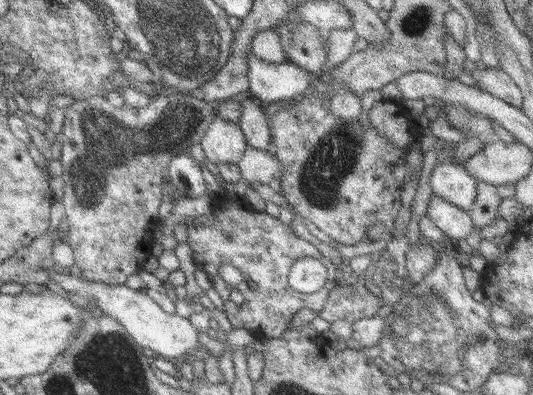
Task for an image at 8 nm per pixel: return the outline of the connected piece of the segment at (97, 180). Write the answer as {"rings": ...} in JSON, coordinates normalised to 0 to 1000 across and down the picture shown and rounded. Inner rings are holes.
{"rings":[[[325,230],[321,235],[302,235],[281,253],[280,263],[268,273],[250,273],[233,266],[220,273],[206,263],[197,246],[173,246],[163,253],[139,253],[122,271],[118,296],[116,329],[111,337],[114,365],[114,405],[118,423],[118,443],[114,446],[122,461],[118,473],[116,514],[122,524],[122,565],[129,575],[129,585],[122,590],[120,613],[124,613],[137,635],[139,671],[152,684],[158,704],[178,716],[197,716],[197,722],[229,722],[235,719],[238,704],[246,694],[253,694],[266,681],[266,673],[283,653],[285,628],[289,625],[287,587],[291,572],[298,570],[298,522],[304,516],[304,473],[306,446],[319,403],[328,390],[355,390],[360,367],[370,367],[388,327],[396,322],[400,304],[409,296],[405,276],[396,258],[377,256],[373,248],[345,241],[340,233]]]}

